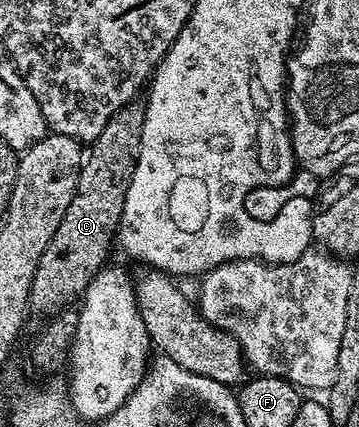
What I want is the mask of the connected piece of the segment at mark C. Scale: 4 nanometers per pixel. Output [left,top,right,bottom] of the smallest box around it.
[29,100,145,315]

